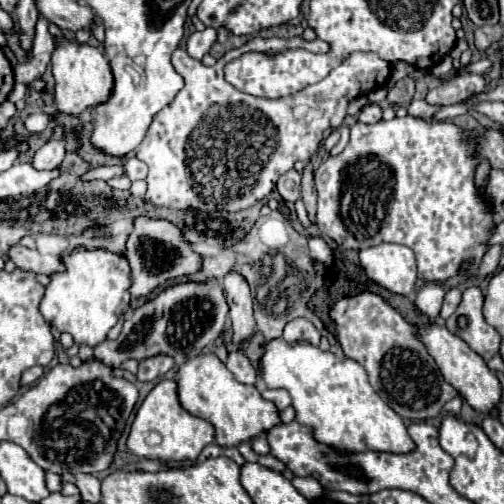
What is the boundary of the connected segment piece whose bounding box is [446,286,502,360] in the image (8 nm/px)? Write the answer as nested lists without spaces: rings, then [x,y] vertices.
[[[476,286],[466,288],[458,310],[446,320],[446,328],[452,334],[460,336],[484,360],[490,360],[498,354],[502,338],[496,332],[496,328],[484,320],[482,306],[484,306],[482,290]]]

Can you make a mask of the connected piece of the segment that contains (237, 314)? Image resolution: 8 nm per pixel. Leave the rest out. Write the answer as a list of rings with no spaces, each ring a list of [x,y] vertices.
[[[228,274],[222,280],[226,298],[228,298],[228,306],[230,306],[230,322],[232,322],[232,340],[238,342],[246,342],[252,338],[254,330],[256,330],[256,320],[252,316],[252,296],[250,296],[250,288],[246,284],[246,280],[240,274]]]

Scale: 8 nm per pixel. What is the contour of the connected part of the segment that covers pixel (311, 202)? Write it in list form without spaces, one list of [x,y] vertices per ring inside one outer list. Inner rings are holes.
[[[308,162],[302,174],[302,200],[308,210],[310,222],[316,224],[316,188],[314,188],[314,178],[312,178],[312,164]]]

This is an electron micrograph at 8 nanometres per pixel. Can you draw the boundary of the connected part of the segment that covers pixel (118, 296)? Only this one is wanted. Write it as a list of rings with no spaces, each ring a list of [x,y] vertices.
[[[76,250],[68,258],[64,258],[64,264],[66,264],[66,272],[52,276],[52,282],[46,286],[46,294],[40,302],[40,312],[50,326],[58,328],[60,332],[72,334],[72,338],[78,346],[96,348],[98,344],[102,344],[106,340],[110,328],[118,322],[118,316],[122,316],[128,310],[128,304],[130,304],[128,260],[124,260],[122,254],[112,254],[106,250]]]

